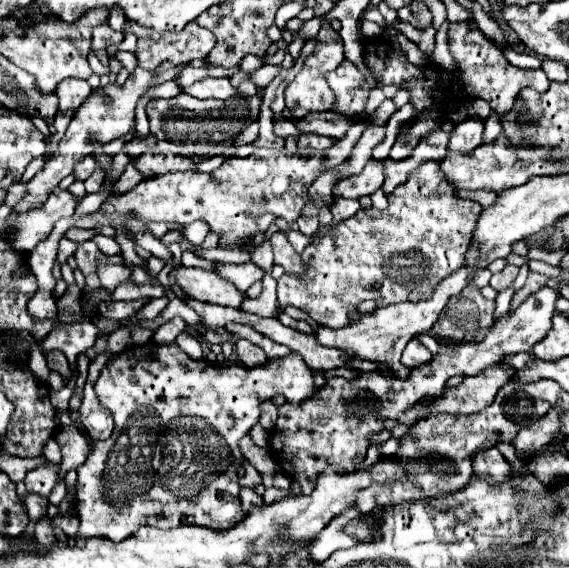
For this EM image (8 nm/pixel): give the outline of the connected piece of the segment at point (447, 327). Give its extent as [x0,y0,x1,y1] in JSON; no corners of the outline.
[433,280,495,342]

